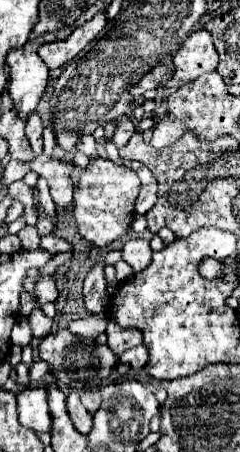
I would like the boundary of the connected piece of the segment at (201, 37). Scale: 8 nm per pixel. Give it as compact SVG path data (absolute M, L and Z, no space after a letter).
M199 29L189 35L189 39L181 45L181 49L173 55L175 71L171 79L165 83L169 89L177 89L187 81L197 79L197 75L211 73L217 67L217 51L213 47L211 35L205 29Z

